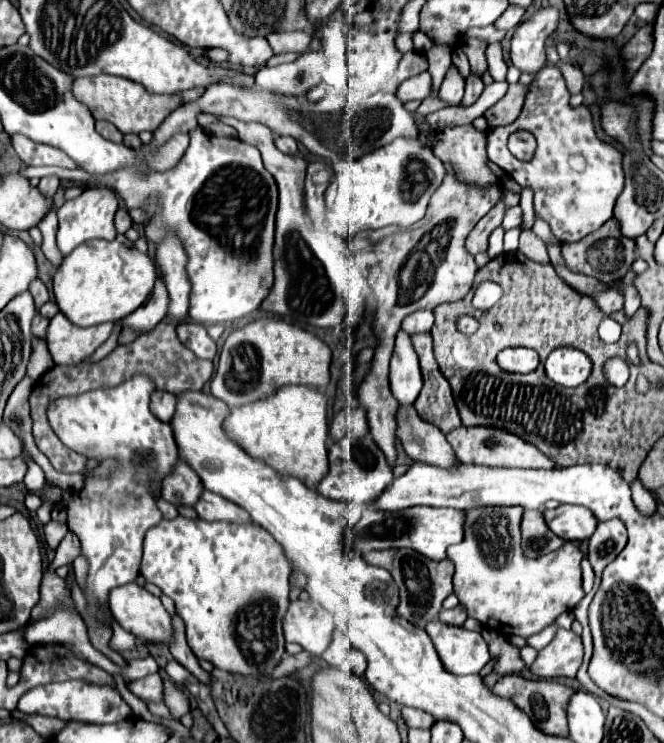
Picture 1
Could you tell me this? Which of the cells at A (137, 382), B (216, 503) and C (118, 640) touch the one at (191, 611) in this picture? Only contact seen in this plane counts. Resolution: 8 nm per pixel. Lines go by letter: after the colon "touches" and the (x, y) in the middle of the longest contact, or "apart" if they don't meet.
A: touches (143, 544)
B: touches (224, 521)
C: apart

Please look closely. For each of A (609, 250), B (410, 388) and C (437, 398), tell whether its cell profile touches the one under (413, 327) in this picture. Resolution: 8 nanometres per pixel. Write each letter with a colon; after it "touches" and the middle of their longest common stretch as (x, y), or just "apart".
A: apart
B: touches (406, 331)
C: touches (421, 333)

